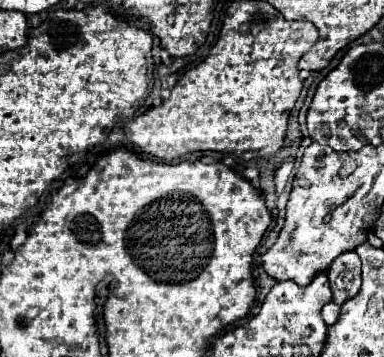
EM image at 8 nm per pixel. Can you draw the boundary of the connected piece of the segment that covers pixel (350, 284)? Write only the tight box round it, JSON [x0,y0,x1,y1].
[328,250,360,304]

